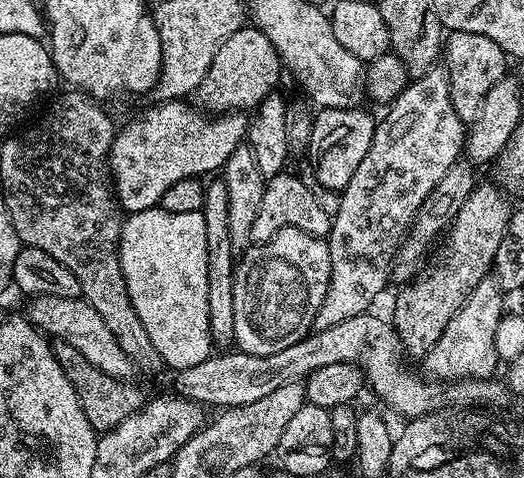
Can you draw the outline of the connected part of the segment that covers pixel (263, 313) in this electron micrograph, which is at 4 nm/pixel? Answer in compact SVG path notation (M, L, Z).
M285 228L280 230L266 244L254 244L245 249L243 258L240 260L240 267L234 274L234 344L239 349L248 354L256 354L257 356L267 356L268 354L276 354L280 350L284 350L287 346L292 346L297 340L303 340L305 336L310 335L314 327L314 319L316 318L316 310L320 310L320 302L324 302L324 294L330 285L330 246L329 243L321 236L313 236L304 230L296 230L295 228Z

